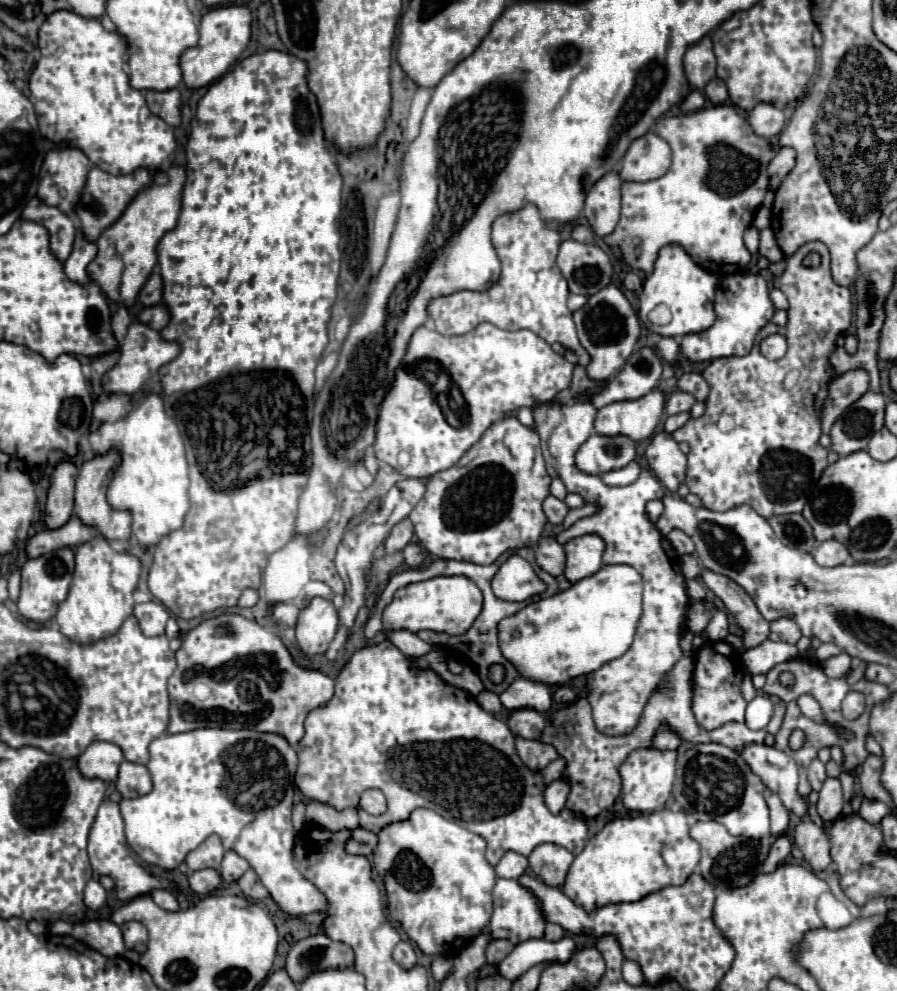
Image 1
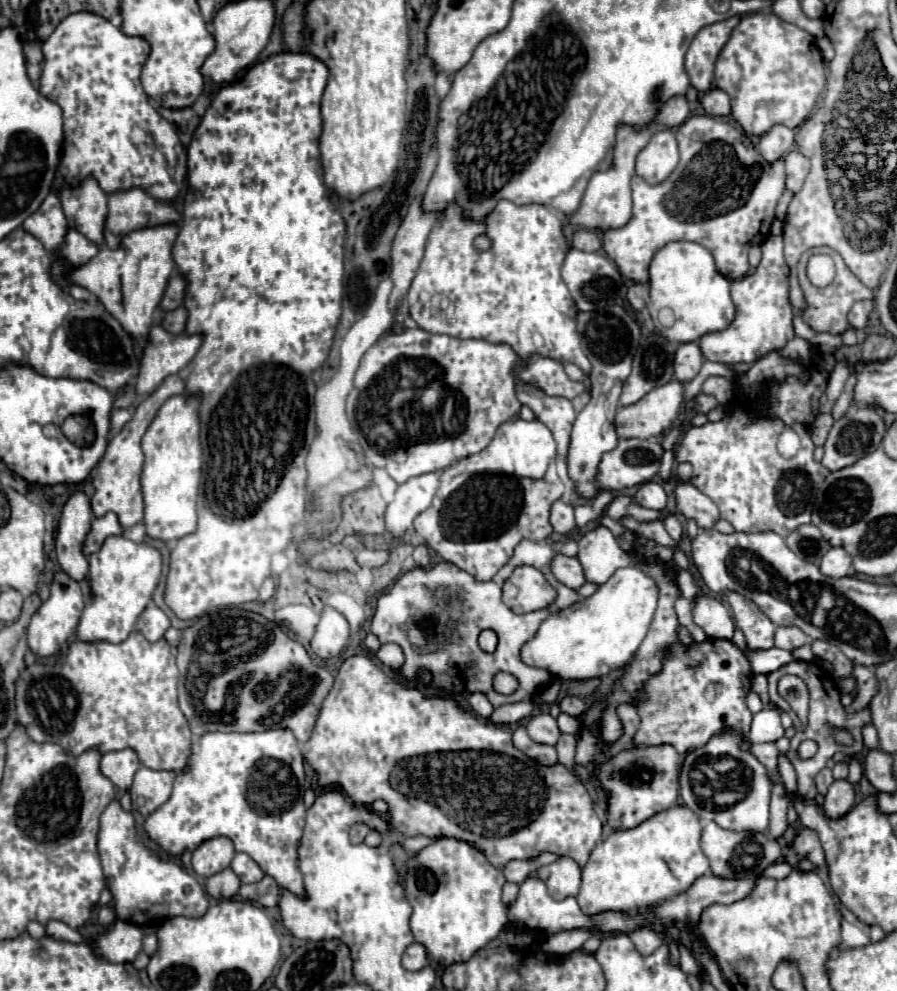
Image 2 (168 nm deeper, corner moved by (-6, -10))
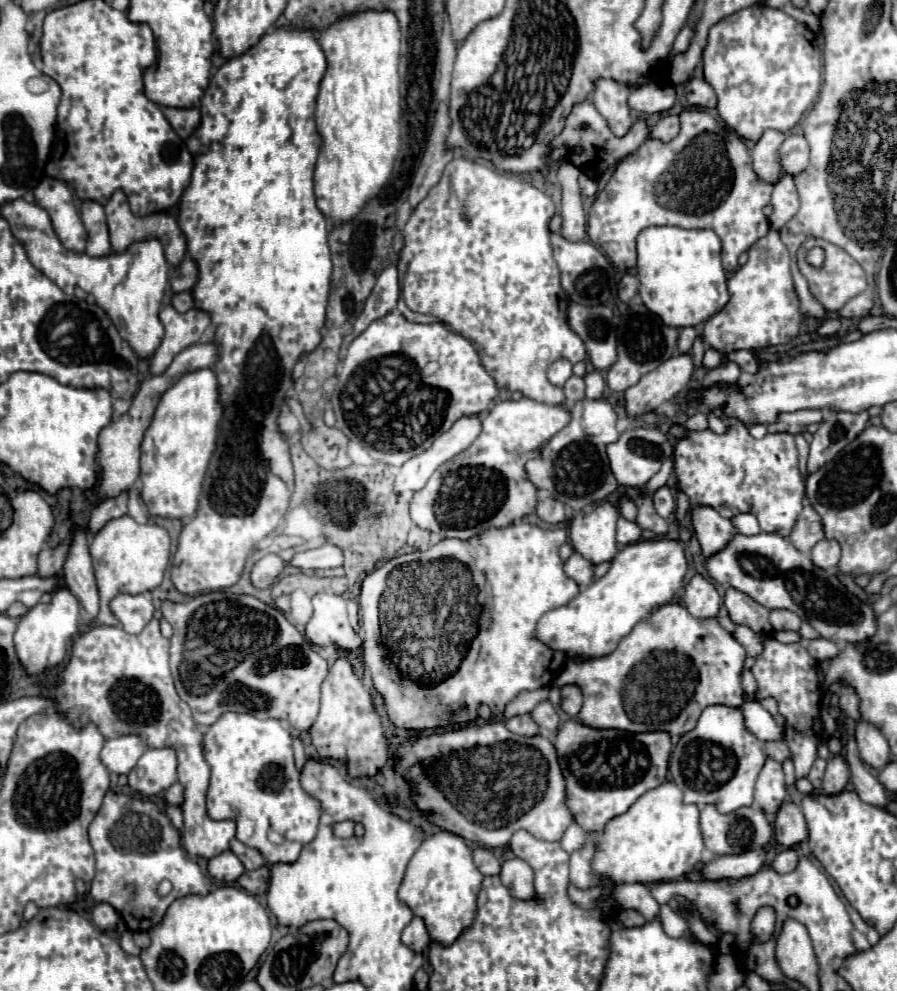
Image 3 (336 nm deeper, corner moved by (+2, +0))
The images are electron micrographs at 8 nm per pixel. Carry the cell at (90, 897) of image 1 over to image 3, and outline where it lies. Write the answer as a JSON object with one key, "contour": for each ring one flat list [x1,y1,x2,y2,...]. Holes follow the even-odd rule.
{"contour":[[97,904,93,908,93,922,101,928,101,930,115,930,119,924,119,914,115,912,115,908,111,908,109,904]]}

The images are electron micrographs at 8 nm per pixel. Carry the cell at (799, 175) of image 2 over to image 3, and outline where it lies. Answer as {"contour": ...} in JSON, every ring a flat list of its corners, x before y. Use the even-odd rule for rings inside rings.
{"contour":[[789,134,781,144,781,164,787,174,799,174,809,166,809,144,803,134]]}

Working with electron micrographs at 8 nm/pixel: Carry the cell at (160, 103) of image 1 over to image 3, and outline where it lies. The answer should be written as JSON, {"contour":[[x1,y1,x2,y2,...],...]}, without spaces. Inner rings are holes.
{"contour":[[163,108,163,114,167,116,169,124,175,128,175,132,187,140,193,130,199,126,201,122,201,114,197,108,189,108,189,110,183,110,183,108]]}

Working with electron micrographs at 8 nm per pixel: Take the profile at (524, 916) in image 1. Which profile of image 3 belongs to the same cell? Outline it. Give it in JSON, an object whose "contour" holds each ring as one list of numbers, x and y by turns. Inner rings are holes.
{"contour":[[475,846,475,848,473,848,473,860,475,860,475,866,479,868,479,872,481,872,481,874,485,874,485,876,499,874,501,862,497,860,497,856,495,856,489,848]]}

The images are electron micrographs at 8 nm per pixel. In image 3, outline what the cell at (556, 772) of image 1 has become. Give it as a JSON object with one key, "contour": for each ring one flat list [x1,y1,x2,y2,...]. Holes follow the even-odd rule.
{"contour":[[673,602,657,608,647,620,639,622,609,656,567,662,563,672,555,678,553,686,561,688,565,684,577,684,583,690,585,700,577,718,583,720,583,724,591,724,593,728,617,728,627,732,665,730,671,736,681,736,683,732,695,728,697,718,705,706,743,704,741,672,745,658,745,648,733,638,733,634,721,628,715,618,693,618,683,604]]}

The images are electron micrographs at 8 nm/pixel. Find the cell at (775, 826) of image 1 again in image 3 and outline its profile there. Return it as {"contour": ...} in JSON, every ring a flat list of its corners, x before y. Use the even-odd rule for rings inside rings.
{"contour":[[767,758,755,782,755,806,763,808,767,814,773,814,777,812,785,796,787,792,785,792,785,782,783,782,783,768,777,760]]}

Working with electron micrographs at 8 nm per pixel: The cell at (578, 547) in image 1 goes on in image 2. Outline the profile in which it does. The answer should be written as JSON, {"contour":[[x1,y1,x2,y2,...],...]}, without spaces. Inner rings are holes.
{"contour":[[605,526,589,530,579,540,577,560,583,566,585,580,597,586,605,584,617,568,631,564,631,556,619,548,615,536]]}

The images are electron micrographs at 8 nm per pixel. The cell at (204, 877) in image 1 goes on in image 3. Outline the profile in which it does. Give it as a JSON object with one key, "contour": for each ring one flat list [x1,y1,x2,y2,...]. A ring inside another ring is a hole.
{"contour":[[225,850,219,856,215,856,215,858,209,860,209,874,213,878,217,878,217,880,233,884,233,882,237,882,237,878,243,872,245,872,243,862,231,850]]}

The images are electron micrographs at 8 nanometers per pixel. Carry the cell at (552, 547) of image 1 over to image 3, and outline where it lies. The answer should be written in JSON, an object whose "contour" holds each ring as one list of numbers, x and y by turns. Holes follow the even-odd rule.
{"contour":[[573,552,573,556,565,562,567,576,571,576,579,586,589,586,593,582,593,568,595,564,577,552]]}

